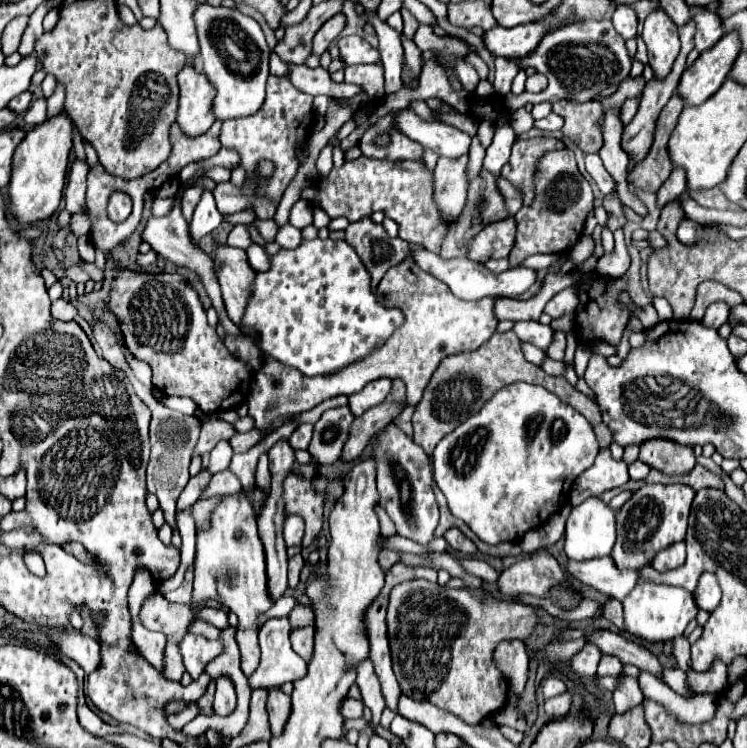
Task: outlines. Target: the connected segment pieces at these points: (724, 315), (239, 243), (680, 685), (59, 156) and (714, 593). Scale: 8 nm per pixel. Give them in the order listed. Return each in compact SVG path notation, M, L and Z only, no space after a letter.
M714 302L708 306L702 324L710 328L720 328L724 322L728 322L728 312L730 312L730 306L726 302Z
M234 226L232 232L228 234L228 246L236 246L236 248L246 250L250 244L252 244L252 238L250 238L246 226Z
M662 668L660 678L662 678L662 682L668 684L674 692L686 694L686 672L682 672L682 670L678 670L678 668Z
M62 110L58 116L34 126L14 152L12 178L10 178L10 210L20 224L34 224L50 218L60 204L62 188L66 182L68 154L74 144L74 122Z
M704 572L698 580L698 586L694 590L694 598L698 608L702 610L708 610L712 612L718 604L720 604L720 598L722 598L722 592L720 592L720 586L718 586L718 580L712 572Z

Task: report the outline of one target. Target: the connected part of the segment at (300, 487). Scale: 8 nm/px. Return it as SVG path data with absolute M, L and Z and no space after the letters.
M292 474L286 480L286 512L300 514L306 520L306 536L304 546L310 546L314 538L318 538L322 530L322 504L324 498L318 494L310 480L300 474Z

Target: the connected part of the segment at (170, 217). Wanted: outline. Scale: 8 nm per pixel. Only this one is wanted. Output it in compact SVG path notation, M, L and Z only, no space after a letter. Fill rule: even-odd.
M182 192L176 196L170 214L166 214L166 216L162 216L162 218L152 216L152 218L148 220L148 224L146 224L144 232L142 232L142 242L148 242L148 244L152 246L152 250L154 250L158 256L162 256L164 260L170 260L170 262L174 262L174 264L180 264L180 266L186 266L186 268L194 270L194 272L202 278L202 282L204 282L204 286L206 286L206 290L208 290L208 296L212 298L212 306L218 310L222 328L224 328L228 334L240 334L238 326L234 326L234 322L230 322L230 318L228 318L228 314L226 314L226 308L224 308L224 302L222 302L222 294L220 294L220 284L218 284L218 278L214 276L214 270L212 270L212 264L214 264L214 262L212 262L194 242L190 242L190 236L188 236L188 222L186 222L184 216L182 216L180 202L182 202Z

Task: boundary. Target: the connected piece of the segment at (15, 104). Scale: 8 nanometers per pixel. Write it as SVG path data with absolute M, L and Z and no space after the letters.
M24 92L24 94L18 94L16 98L12 98L8 102L8 106L10 106L10 110L16 110L16 114L24 114L28 110L30 102L32 102L32 94Z

